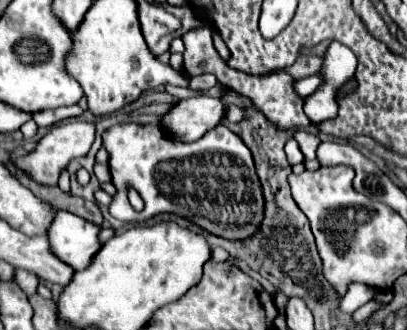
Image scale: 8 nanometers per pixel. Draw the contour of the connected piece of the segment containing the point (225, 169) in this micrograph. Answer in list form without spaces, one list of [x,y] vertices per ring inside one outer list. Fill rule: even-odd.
[[[120,124],[104,132],[104,148],[110,154],[108,166],[112,184],[118,190],[110,204],[114,218],[122,222],[146,222],[156,214],[170,212],[226,240],[246,240],[258,232],[264,214],[264,196],[254,158],[240,136],[224,124],[218,124],[190,144],[166,138],[158,126]],[[128,188],[134,188],[142,196],[142,212],[130,206]]]

